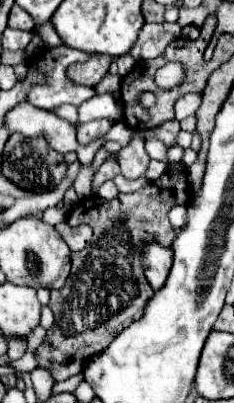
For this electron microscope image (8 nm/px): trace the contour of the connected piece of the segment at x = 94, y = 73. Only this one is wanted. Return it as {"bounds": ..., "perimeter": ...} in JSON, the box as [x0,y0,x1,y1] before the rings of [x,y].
{"bounds":[67,55,111,85],"perimeter":[[[93,55],[89,61],[85,63],[75,63],[67,69],[67,77],[73,83],[81,83],[81,85],[97,85],[109,71],[111,65],[111,57],[109,55]]]}

